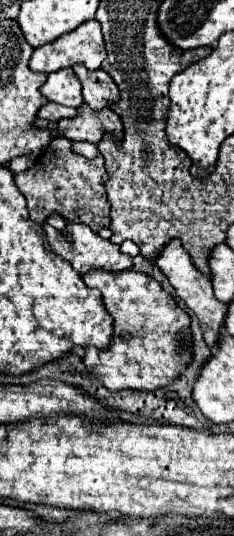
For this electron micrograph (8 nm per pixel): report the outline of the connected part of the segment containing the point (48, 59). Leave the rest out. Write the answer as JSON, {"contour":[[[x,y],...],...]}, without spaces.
{"contour":[[[92,19],[80,25],[80,29],[60,37],[60,41],[44,45],[44,49],[34,49],[30,57],[30,69],[38,73],[54,73],[80,63],[90,71],[96,71],[104,59],[106,49],[100,33],[100,23]]]}

